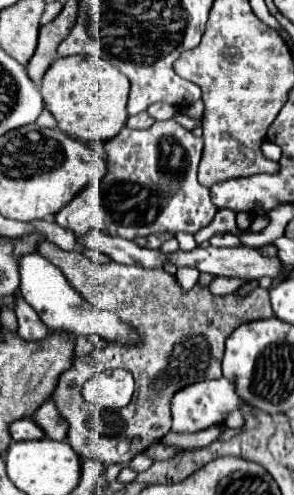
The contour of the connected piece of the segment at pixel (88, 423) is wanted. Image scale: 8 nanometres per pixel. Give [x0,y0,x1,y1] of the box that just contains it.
[38,241,274,467]

